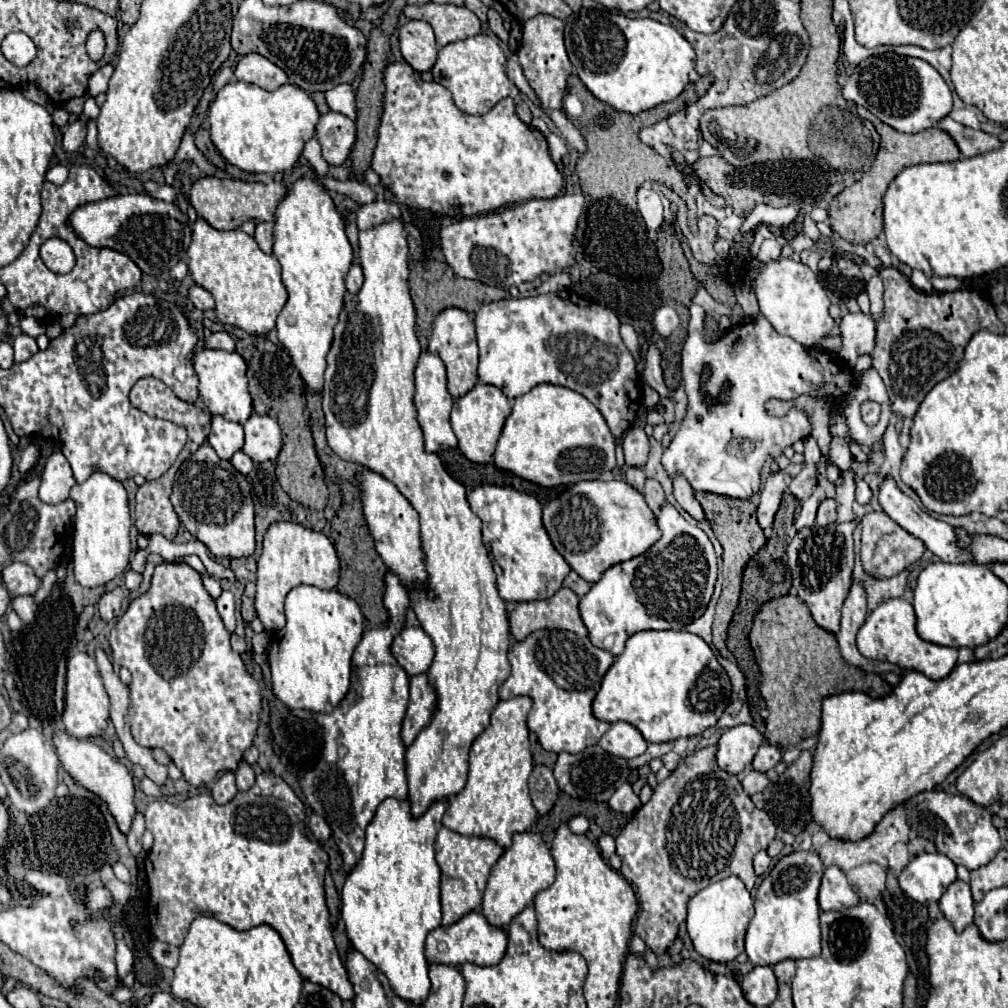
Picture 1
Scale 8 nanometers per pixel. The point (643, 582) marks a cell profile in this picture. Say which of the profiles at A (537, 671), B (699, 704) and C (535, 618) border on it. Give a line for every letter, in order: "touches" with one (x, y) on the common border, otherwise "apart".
A: touches (600, 647)
B: touches (642, 631)
C: touches (581, 617)

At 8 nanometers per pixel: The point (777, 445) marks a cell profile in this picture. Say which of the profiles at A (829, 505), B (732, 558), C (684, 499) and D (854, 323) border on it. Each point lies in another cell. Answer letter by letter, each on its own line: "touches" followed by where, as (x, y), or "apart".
A: apart
B: touches (722, 495)
C: touches (686, 479)
D: touches (844, 361)

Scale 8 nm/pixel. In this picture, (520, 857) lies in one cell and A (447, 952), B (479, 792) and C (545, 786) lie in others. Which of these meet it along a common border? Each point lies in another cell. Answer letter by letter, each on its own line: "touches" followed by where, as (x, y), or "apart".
A: touches (489, 921)
B: touches (516, 833)
C: apart

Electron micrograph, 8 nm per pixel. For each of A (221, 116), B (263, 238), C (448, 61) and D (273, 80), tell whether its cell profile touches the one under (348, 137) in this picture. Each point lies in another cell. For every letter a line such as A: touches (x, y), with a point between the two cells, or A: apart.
A: touches (316, 125)
B: apart
C: apart
D: apart

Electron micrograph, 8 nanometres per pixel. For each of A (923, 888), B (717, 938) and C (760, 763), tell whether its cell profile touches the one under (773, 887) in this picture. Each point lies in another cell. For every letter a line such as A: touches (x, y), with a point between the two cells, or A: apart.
A: apart
B: touches (749, 921)
C: apart

